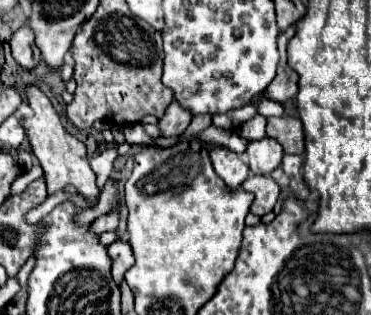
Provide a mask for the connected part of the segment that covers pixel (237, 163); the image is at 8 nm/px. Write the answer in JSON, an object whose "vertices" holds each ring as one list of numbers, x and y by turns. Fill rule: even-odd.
{"vertices":[[215,146,209,152,209,156,211,156,211,162,213,162,215,172,223,178,223,182,229,188,239,188,241,182,247,180,249,166,233,150,223,148,223,146]]}

